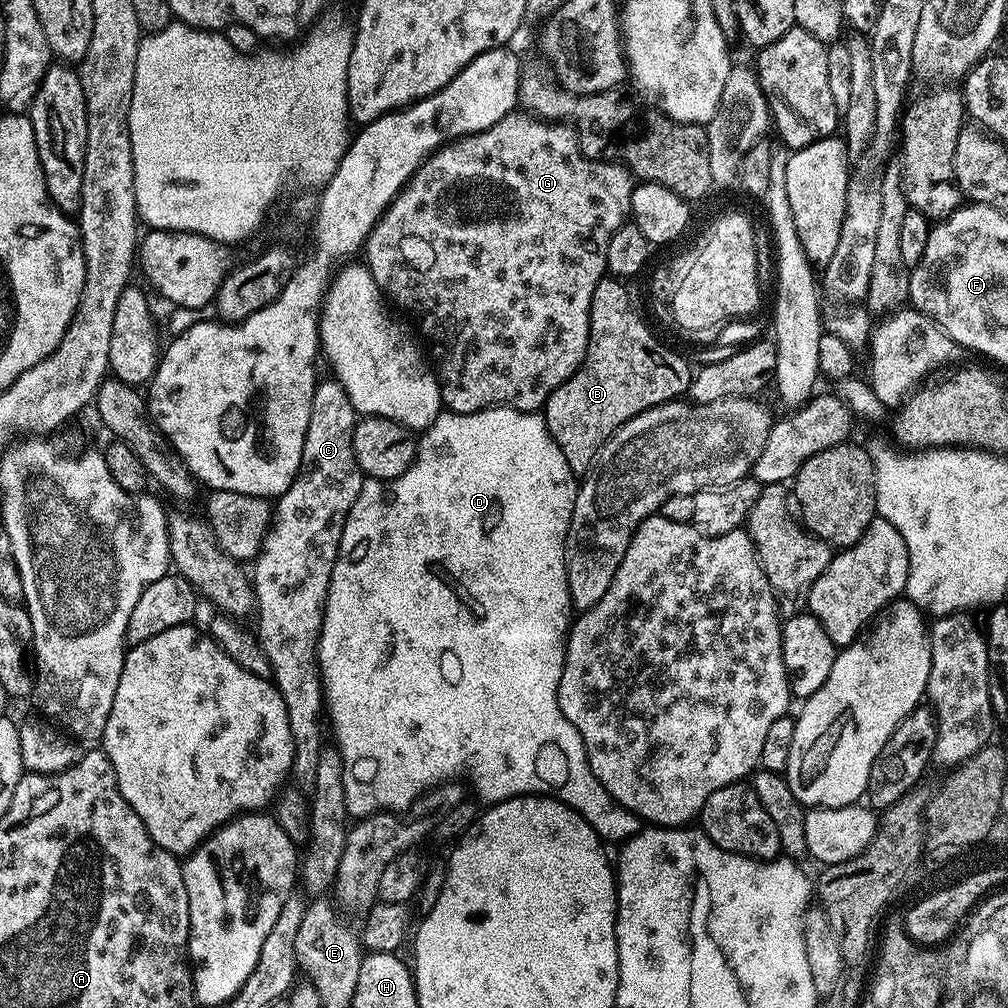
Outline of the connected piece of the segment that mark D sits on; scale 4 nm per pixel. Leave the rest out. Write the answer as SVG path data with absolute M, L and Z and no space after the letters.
M503 406L470 414L441 411L438 419L423 429L416 461L406 474L393 480L365 479L342 530L328 602L324 606L324 625L318 649L326 716L332 719L332 732L336 735L334 744L344 759L344 789L349 817L363 818L382 811L403 813L411 809L417 796L452 778L464 767L468 767L468 776L476 787L475 795L481 801L488 800L484 802L489 805L501 804L512 796L552 796L564 792L564 788L572 788L572 784L584 784L584 763L588 761L584 740L566 714L562 714L556 693L564 669L566 637L570 631L568 612L572 608L572 599L564 545L568 542L577 487L577 473L570 470L562 450L558 450L558 442L554 442L543 415Z

